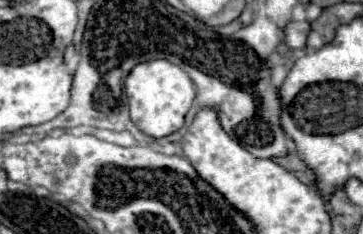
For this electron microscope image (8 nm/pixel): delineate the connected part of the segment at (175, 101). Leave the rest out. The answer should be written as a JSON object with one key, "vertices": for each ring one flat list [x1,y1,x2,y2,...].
{"vertices":[[155,58,137,64,129,72,125,80,125,94,127,94,133,124,147,136,165,138,177,132,181,124,185,124,185,114,189,112,195,100,195,84,189,78,189,74,177,64,165,58]]}

